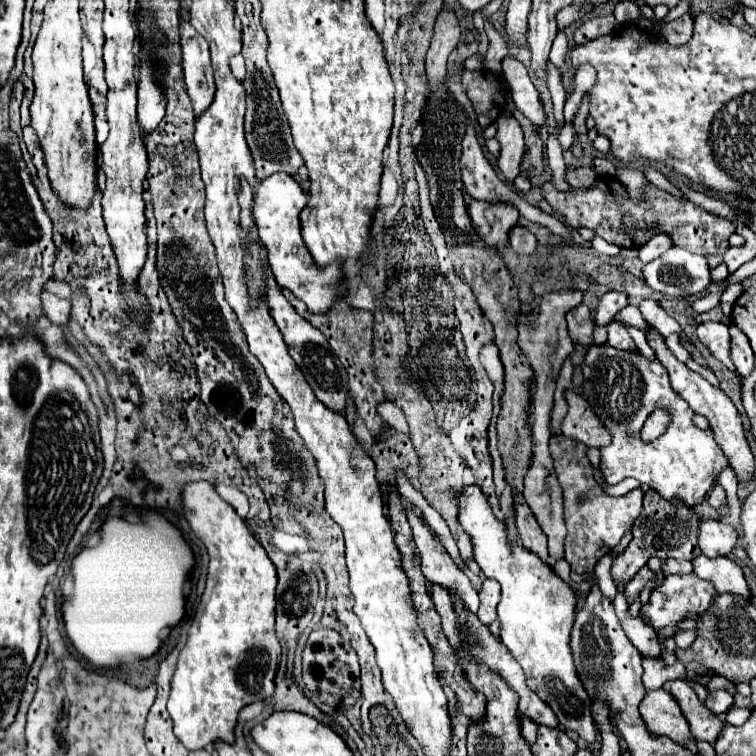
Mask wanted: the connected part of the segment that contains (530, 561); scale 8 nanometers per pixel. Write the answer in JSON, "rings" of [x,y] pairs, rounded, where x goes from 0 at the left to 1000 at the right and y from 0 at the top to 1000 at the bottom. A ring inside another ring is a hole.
{"rings":[[[615,643],[607,653],[615,656],[615,669],[607,672],[607,693],[623,709],[626,738],[644,765],[663,772],[663,796],[657,799],[663,849],[689,878],[697,907],[731,937],[739,958],[758,963],[776,984],[784,984],[790,976],[790,963],[782,944],[782,923],[763,897],[758,862],[753,854],[753,839],[761,823],[761,783],[724,746],[718,746],[710,733],[687,720],[671,720],[668,690],[660,690],[652,683],[631,643]]]}

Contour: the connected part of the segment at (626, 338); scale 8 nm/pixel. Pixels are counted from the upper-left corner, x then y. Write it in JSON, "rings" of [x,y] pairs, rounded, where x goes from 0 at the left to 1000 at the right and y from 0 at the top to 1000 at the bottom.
{"rings":[[[813,423],[803,429],[803,455],[813,458],[819,463],[843,463],[835,444],[829,442],[829,437]]]}

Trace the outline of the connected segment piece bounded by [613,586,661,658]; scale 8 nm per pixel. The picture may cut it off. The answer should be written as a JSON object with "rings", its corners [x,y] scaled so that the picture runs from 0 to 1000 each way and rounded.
{"rings":[[[819,775],[816,791],[811,794],[813,799],[813,812],[821,823],[821,831],[827,836],[827,841],[835,847],[835,852],[851,865],[851,868],[864,868],[872,870],[874,868],[874,857],[872,857],[872,847],[869,839],[861,828],[856,828],[851,820],[843,820],[832,812],[832,799],[827,794],[824,786],[824,775]]]}

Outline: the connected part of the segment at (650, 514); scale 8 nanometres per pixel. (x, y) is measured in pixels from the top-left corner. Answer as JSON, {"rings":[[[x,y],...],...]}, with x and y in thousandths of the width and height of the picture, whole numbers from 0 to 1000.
{"rings":[[[858,648],[851,661],[851,677],[837,693],[837,714],[827,725],[824,733],[813,735],[811,749],[808,749],[808,762],[816,772],[829,772],[848,749],[853,749],[856,738],[869,735],[869,738],[896,738],[896,741],[917,741],[919,735],[927,733],[922,722],[922,693],[925,683],[909,672],[903,664],[893,661],[880,661],[874,659],[866,648]]]}

